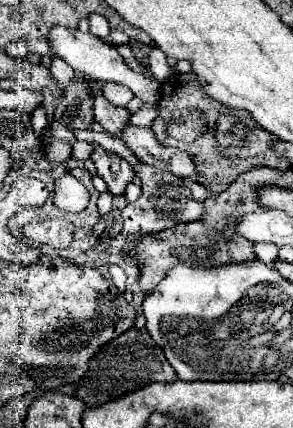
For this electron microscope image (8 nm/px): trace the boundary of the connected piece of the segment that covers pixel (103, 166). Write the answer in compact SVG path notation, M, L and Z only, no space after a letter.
M102 146L94 148L90 160L94 162L98 176L102 176L106 180L108 192L110 194L124 194L126 184L132 182L132 178L134 178L132 166L124 158L104 150Z

